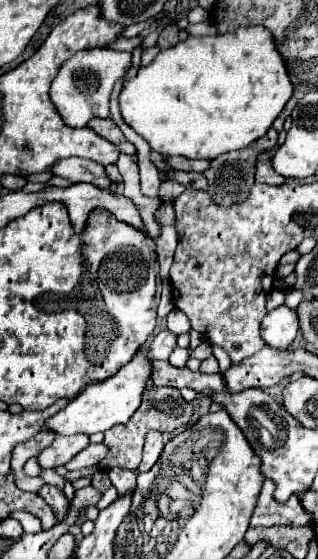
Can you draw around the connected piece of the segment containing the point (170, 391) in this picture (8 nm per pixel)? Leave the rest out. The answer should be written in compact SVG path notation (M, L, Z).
M149 387L143 393L143 403L135 411L135 415L123 425L123 427L111 427L111 431L105 433L103 443L109 447L109 455L101 461L103 469L109 467L123 467L123 469L137 469L141 463L141 451L143 451L143 439L145 433L151 429L157 431L173 431L189 421L193 413L193 407L181 397L181 393L173 387Z

